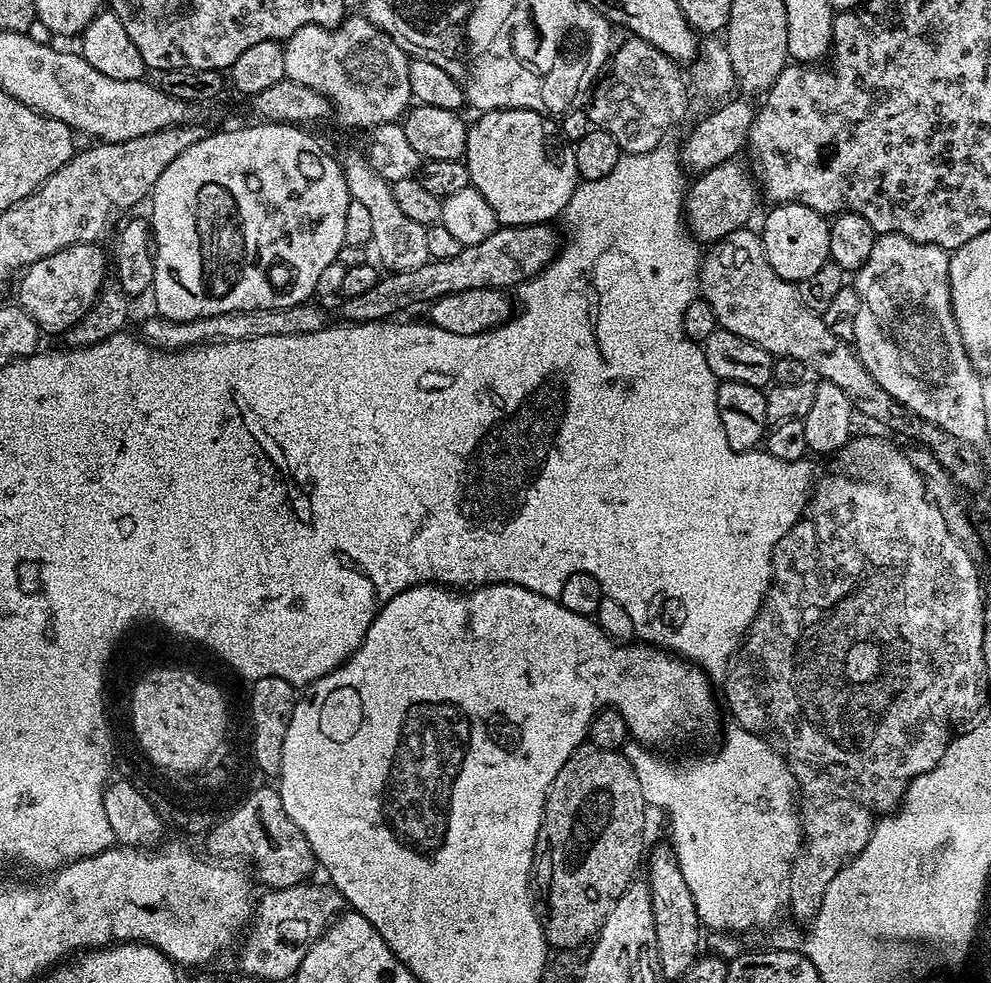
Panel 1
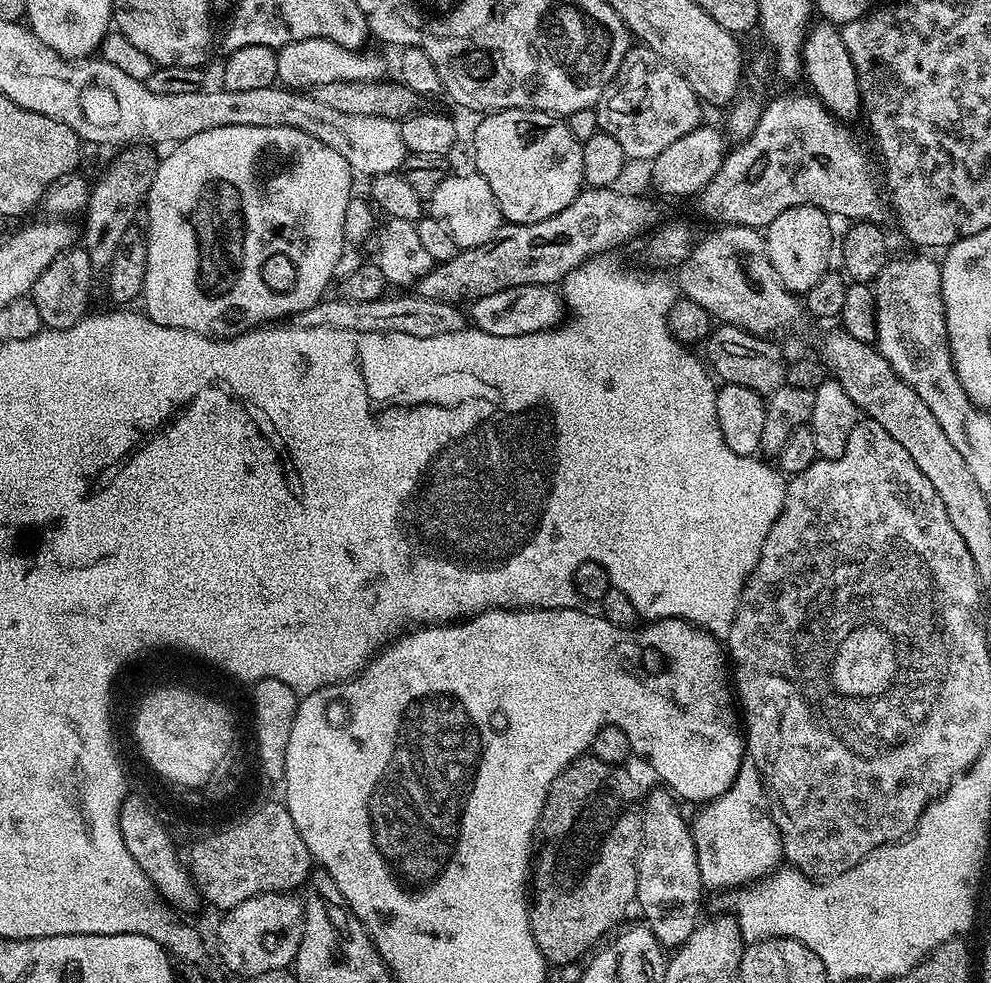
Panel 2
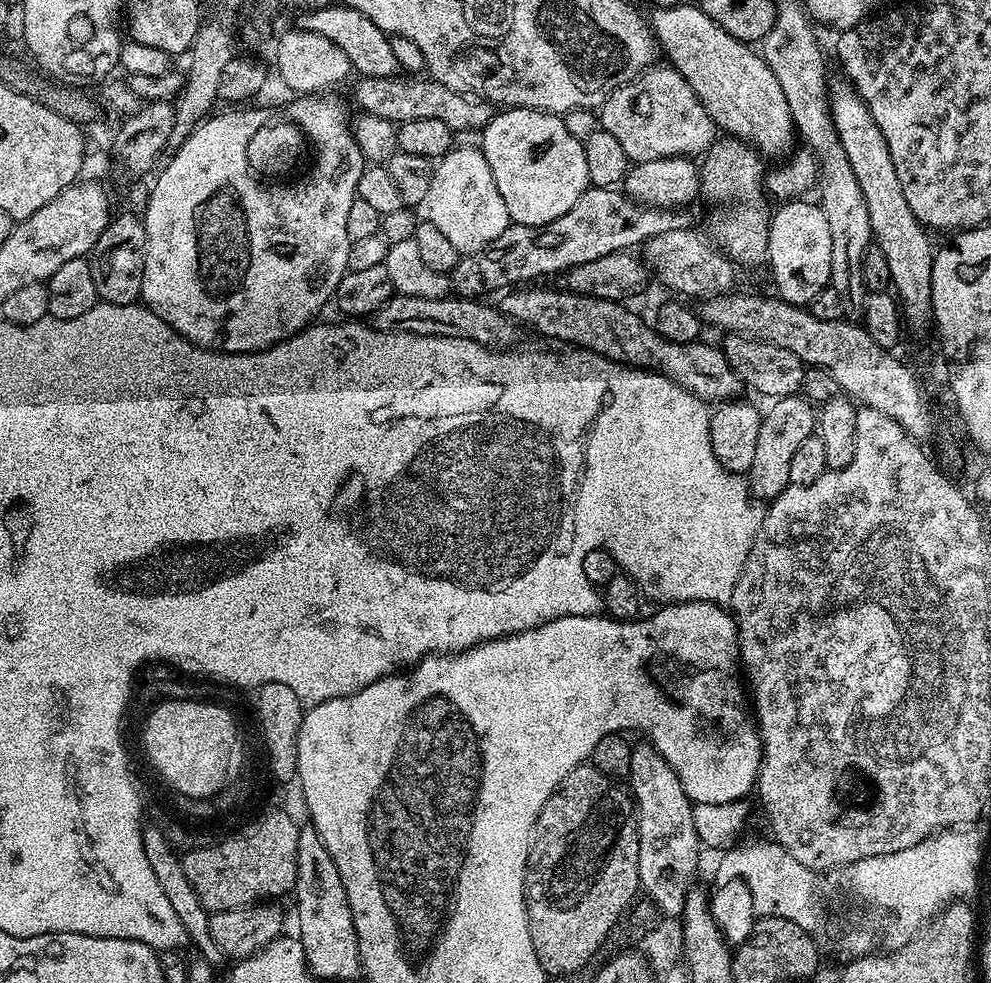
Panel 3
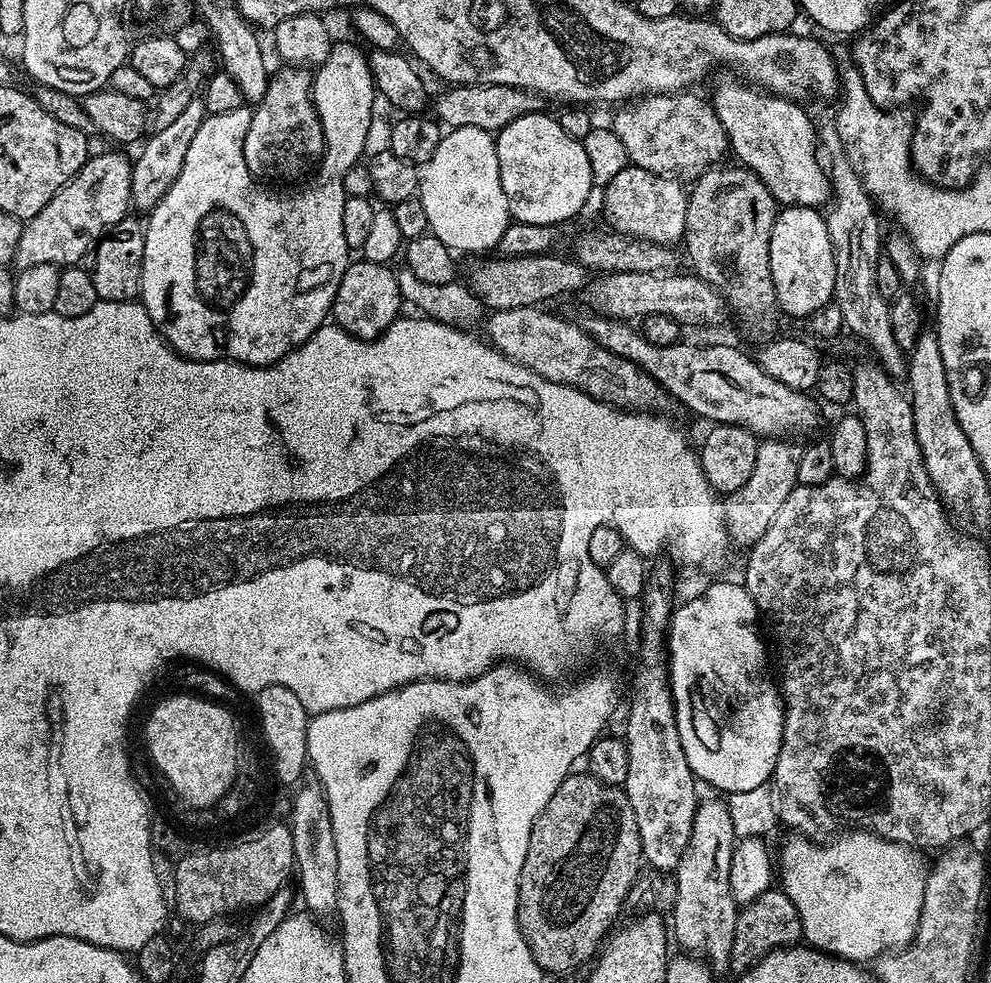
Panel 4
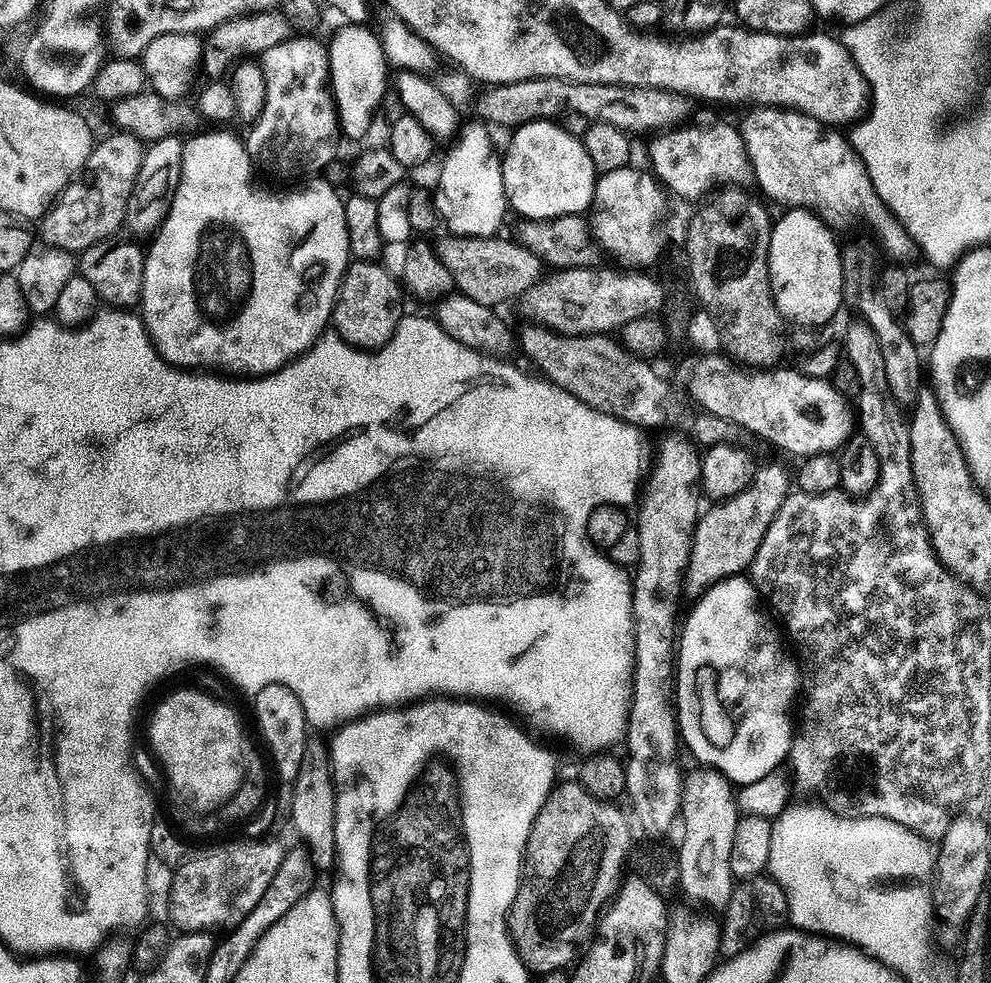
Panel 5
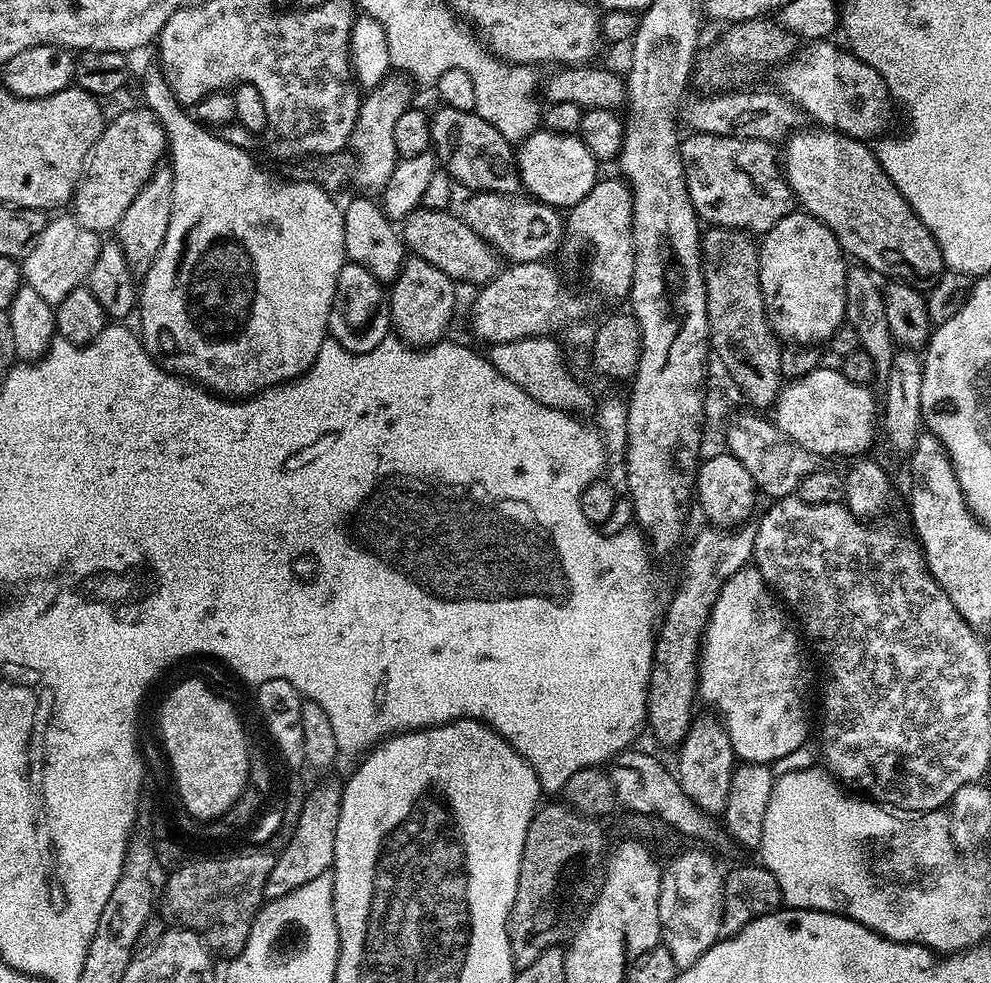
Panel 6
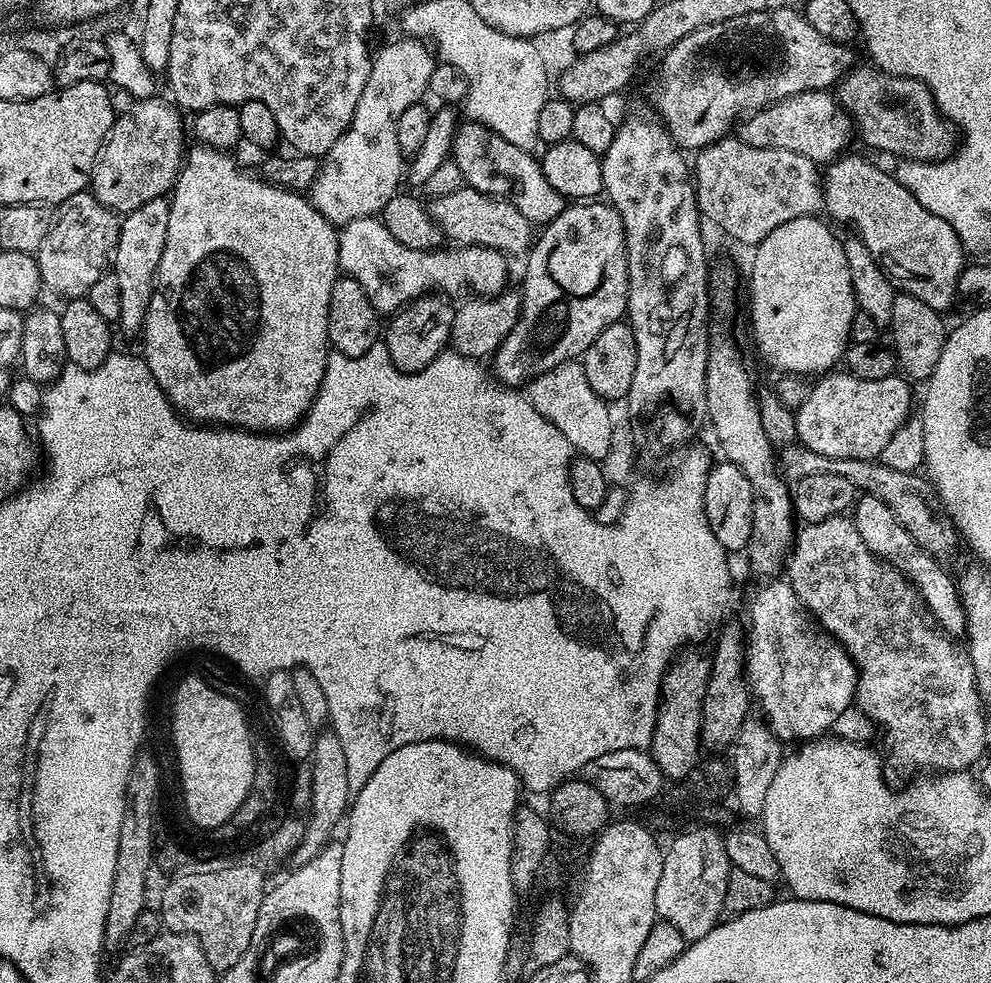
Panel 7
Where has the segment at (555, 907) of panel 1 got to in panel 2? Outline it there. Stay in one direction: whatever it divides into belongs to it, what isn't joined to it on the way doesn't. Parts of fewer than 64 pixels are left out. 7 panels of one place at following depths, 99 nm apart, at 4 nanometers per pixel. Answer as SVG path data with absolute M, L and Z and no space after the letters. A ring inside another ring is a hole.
M585 754L566 765L550 786L540 820L536 823L528 909L528 925L532 928L534 942L549 965L583 961L623 918L624 911L633 907L638 882L636 864L642 850L644 806L642 792L640 796L640 788L628 770Z

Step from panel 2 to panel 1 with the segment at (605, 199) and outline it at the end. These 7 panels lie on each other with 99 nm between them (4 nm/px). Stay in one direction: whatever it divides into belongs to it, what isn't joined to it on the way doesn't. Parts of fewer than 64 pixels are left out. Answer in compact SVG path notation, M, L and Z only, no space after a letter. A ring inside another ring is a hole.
M525 224L523 228L500 226L485 241L477 245L461 247L460 253L449 260L429 259L422 266L405 272L389 271L381 275L379 282L370 290L357 296L349 296L343 302L345 321L369 324L375 320L396 318L399 312L415 304L431 306L446 294L458 294L462 290L498 288L515 289L526 280L537 276L556 259L562 248L562 240L548 224Z

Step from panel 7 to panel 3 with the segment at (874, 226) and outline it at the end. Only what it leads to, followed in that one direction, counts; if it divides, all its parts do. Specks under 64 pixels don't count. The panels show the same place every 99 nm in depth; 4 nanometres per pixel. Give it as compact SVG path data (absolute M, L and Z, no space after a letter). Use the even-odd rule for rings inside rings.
M685 2L673 8L653 7L651 11L652 33L659 49L668 55L667 63L690 82L690 90L694 90L717 129L748 141L765 157L787 153L793 147L794 137L790 106L763 55L745 41L726 34L695 3Z

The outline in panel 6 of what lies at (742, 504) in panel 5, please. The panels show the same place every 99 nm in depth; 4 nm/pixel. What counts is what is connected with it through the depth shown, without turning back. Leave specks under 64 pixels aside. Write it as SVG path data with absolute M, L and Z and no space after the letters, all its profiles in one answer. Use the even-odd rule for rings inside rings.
M704 526L688 548L680 585L677 586L672 601L663 609L662 619L658 624L648 683L646 724L664 746L674 748L682 744L692 724L692 706L698 702L700 683L700 645L704 642L708 619L714 610L714 602L718 602L718 594L724 583L753 559L755 541L756 529L752 526Z

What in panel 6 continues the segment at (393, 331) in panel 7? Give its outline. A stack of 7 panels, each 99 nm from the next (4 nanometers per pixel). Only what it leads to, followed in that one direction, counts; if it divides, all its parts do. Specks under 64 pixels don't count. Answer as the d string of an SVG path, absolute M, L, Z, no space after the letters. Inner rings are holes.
M409 255L400 265L400 274L390 284L388 309L392 312L392 326L395 335L405 344L413 348L428 348L431 344L439 344L445 339L448 327L452 324L452 315L456 312L457 285L438 266L432 266L416 255Z

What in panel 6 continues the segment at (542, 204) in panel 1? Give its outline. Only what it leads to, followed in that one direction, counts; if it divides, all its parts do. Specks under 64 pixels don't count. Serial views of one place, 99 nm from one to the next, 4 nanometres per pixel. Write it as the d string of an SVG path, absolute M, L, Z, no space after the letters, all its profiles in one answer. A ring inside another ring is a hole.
M537 130L533 136L527 136L516 152L516 168L520 171L523 191L531 199L549 204L557 210L572 208L595 186L598 173L598 161L579 135L563 136L557 132Z

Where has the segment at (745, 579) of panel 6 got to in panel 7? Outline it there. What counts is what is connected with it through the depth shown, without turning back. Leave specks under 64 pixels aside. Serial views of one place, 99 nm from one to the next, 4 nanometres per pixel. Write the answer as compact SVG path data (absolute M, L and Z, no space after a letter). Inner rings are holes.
M772 578L749 598L746 668L754 700L764 707L763 719L781 742L807 742L823 737L856 698L856 663L833 636L821 630L794 594L787 579Z

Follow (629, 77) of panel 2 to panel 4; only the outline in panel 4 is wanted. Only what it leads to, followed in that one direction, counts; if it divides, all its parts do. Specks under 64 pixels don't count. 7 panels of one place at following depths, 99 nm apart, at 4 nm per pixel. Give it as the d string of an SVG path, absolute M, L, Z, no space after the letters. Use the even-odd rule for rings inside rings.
M685 90L675 94L644 94L617 107L620 109L617 110L616 117L610 121L610 127L622 140L629 161L635 167L657 172L660 176L695 178L701 172L706 172L709 168L719 165L725 159L729 151L726 130L722 122L718 122L718 114L713 110L711 103L705 97L703 100L694 93L695 91Z

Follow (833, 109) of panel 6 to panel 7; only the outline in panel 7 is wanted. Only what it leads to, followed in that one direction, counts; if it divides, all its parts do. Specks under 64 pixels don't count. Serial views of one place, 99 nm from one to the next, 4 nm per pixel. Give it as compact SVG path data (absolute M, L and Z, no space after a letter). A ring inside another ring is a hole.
M875 66L867 67L853 67L834 88L834 95L851 116L859 139L861 136L870 147L881 148L892 156L905 156L903 159L908 162L939 162L951 156L958 144L957 137L956 140L952 137L953 129L949 127L945 116L937 108L927 85L922 80L893 76Z

